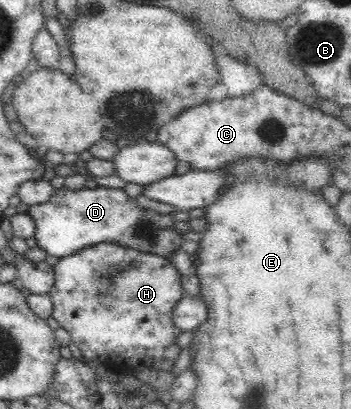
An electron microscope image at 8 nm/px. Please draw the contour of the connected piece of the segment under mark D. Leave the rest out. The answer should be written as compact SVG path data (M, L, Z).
M98 186L73 191L62 187L54 189L47 202L29 205L26 212L35 221L33 237L38 247L59 259L99 243L119 244L166 258L185 240L175 229L173 216L139 207L122 188Z

